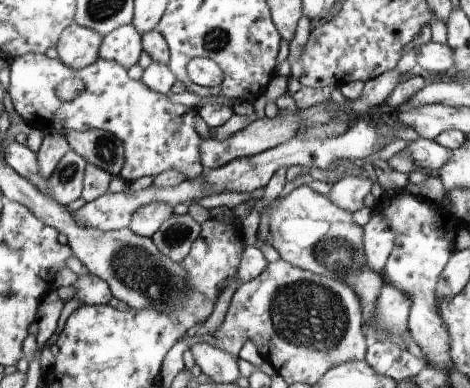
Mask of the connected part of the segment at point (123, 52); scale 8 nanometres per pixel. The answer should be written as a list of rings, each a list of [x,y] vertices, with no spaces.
[[[131,24],[104,36],[97,56],[101,60],[117,61],[128,69],[138,64],[143,51],[143,34]]]

